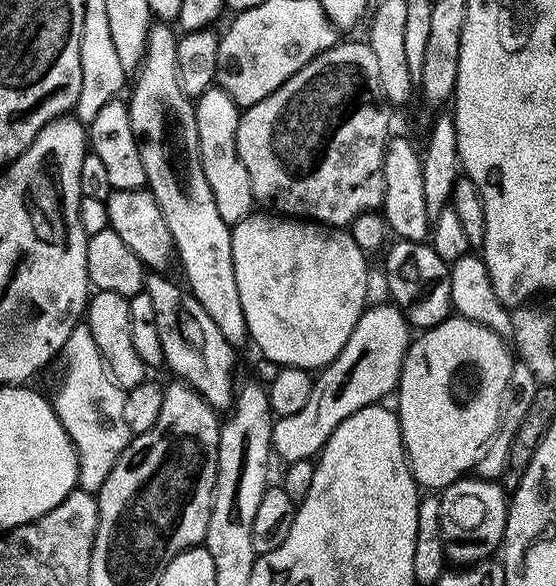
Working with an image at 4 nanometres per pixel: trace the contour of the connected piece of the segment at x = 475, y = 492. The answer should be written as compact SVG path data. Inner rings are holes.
M463 477L441 488L437 496L440 511L440 533L445 558L454 565L473 565L491 558L499 550L506 532L508 491L493 479Z

